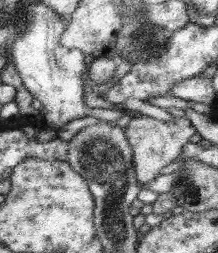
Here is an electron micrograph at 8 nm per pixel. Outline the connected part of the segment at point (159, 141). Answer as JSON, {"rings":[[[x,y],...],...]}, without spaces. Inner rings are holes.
{"rings":[[[139,115],[130,119],[126,128],[126,136],[134,150],[134,168],[139,180],[139,186],[147,183],[159,174],[171,162],[176,162],[182,153],[182,148],[191,136],[197,134],[197,129],[187,117],[172,117],[169,121],[157,120],[151,116]]]}

